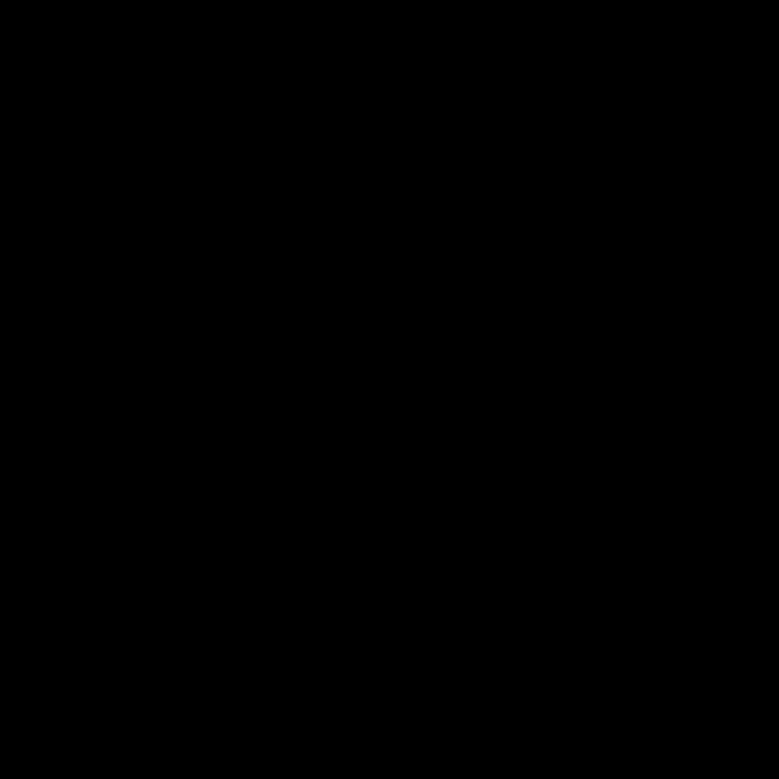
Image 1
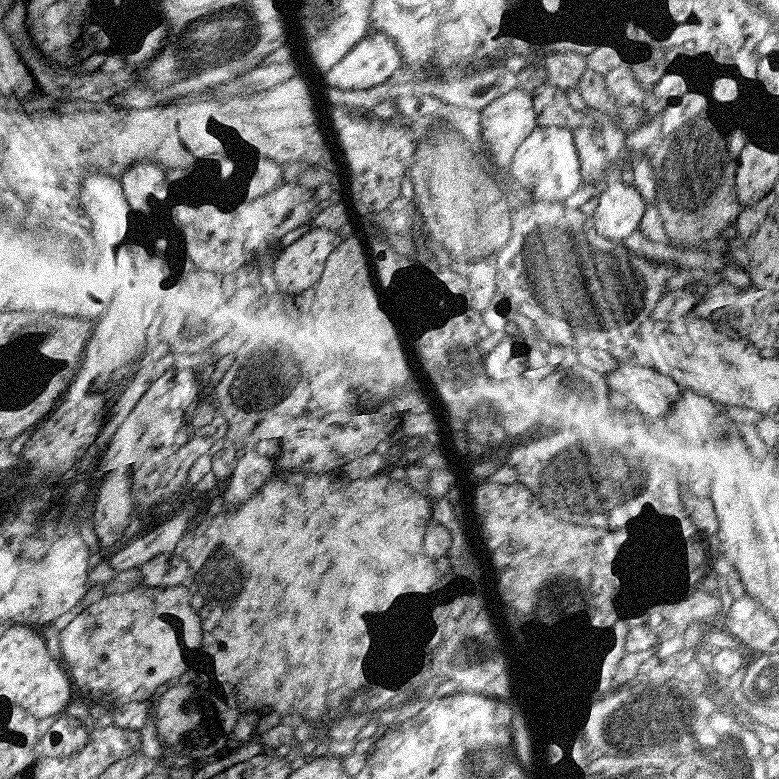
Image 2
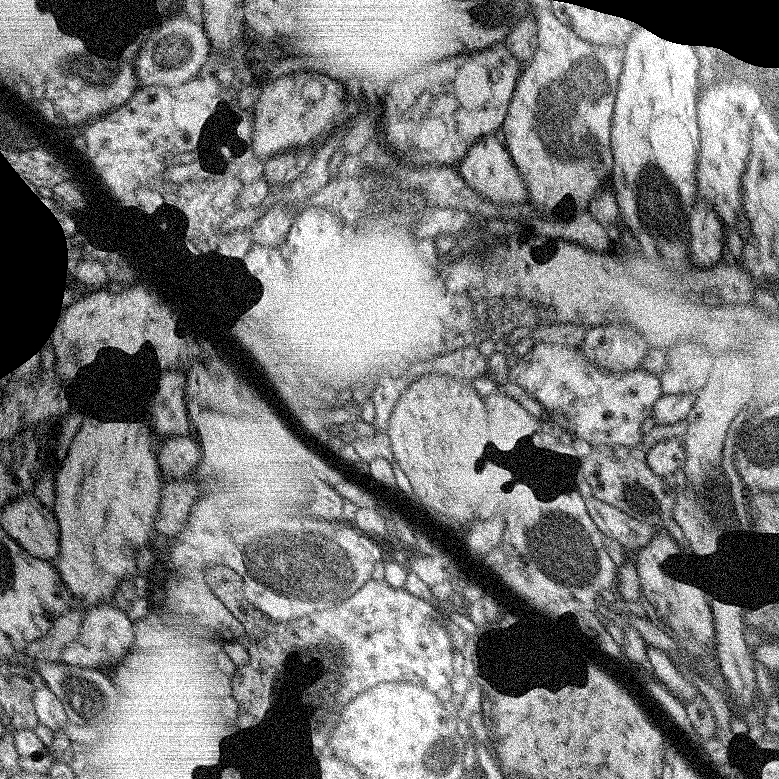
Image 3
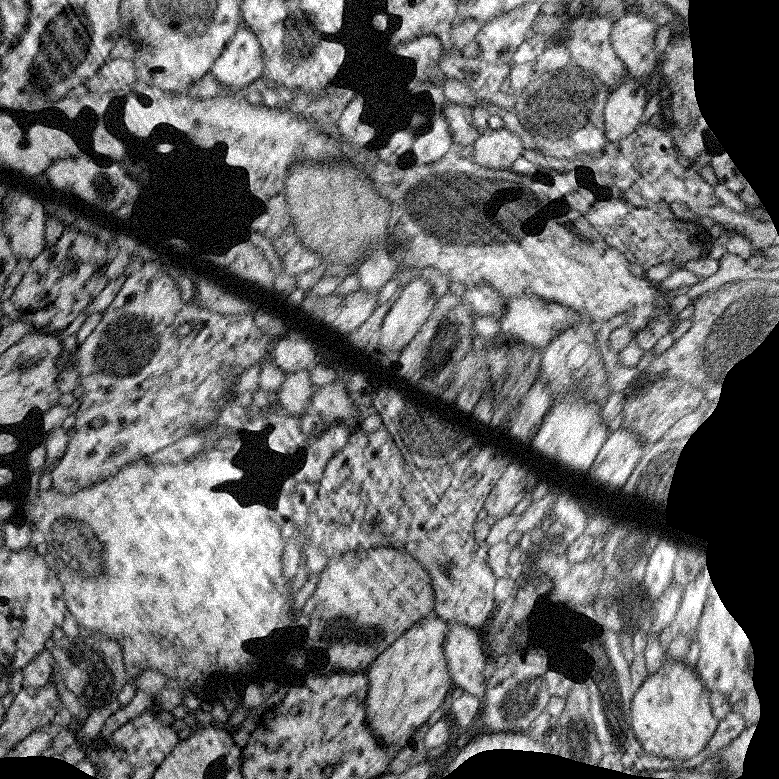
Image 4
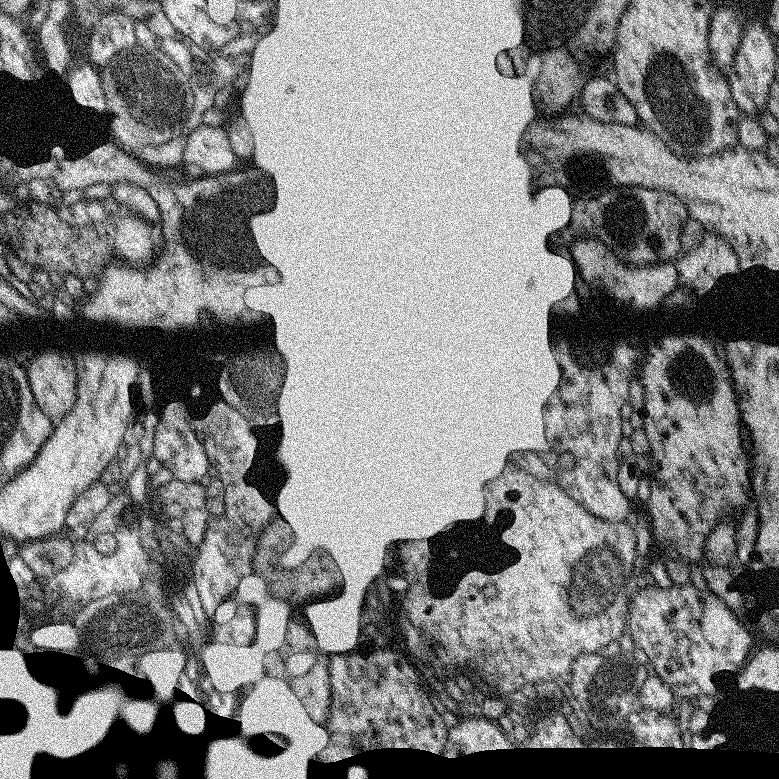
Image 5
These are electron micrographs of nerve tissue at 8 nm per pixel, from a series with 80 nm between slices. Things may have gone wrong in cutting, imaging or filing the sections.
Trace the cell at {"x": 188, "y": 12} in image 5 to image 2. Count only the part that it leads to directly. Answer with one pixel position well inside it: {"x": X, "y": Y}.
{"x": 649, "y": 71}

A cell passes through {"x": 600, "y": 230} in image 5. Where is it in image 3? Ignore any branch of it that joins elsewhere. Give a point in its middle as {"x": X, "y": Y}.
{"x": 617, "y": 349}

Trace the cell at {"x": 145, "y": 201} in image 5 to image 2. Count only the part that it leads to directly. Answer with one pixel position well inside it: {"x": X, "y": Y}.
{"x": 675, "y": 305}

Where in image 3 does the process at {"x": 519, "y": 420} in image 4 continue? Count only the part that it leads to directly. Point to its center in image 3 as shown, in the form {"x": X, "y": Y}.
{"x": 175, "y": 459}

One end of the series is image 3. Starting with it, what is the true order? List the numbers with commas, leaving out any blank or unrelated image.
3, 2, 4, 5

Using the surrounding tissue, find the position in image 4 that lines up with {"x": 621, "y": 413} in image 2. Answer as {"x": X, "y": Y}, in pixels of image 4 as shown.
{"x": 492, "y": 349}

